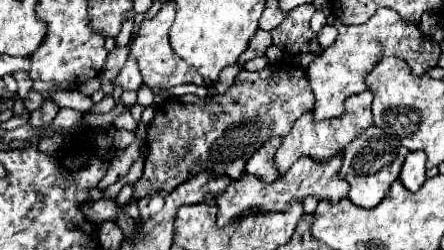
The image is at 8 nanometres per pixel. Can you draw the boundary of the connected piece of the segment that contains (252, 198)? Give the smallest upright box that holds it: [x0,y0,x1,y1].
[216,151,348,227]

